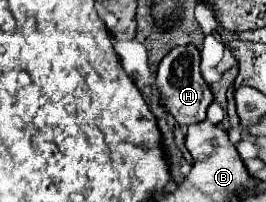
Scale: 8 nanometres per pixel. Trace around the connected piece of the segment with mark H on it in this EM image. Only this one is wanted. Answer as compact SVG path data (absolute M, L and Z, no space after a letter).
M176 45L158 65L158 87L162 97L168 97L168 101L164 103L168 107L168 111L174 115L174 119L186 127L190 123L198 123L206 119L206 109L210 107L210 103L214 101L212 89L206 83L206 79L202 77L200 71L200 51L196 45Z

